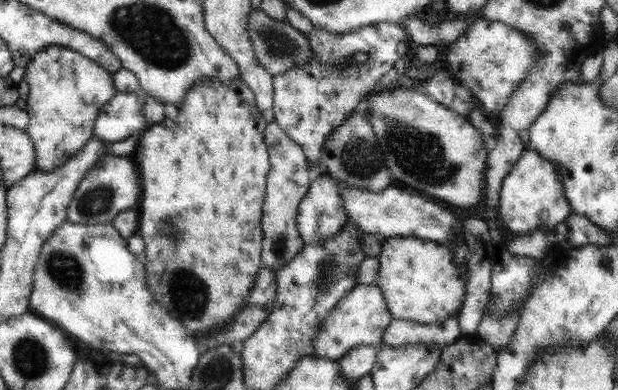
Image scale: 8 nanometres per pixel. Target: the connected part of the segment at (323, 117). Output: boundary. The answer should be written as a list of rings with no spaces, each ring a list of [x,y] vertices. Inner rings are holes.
[[[387,21],[362,26],[350,33],[328,33],[319,27],[312,27],[306,36],[313,60],[272,76],[271,110],[273,122],[300,146],[307,163],[316,165],[319,163],[323,141],[337,125],[344,123],[367,93],[373,93],[378,80],[392,69],[394,61],[405,58],[411,44],[399,23]],[[360,52],[367,55],[367,60],[358,69],[345,66],[349,57]]]

